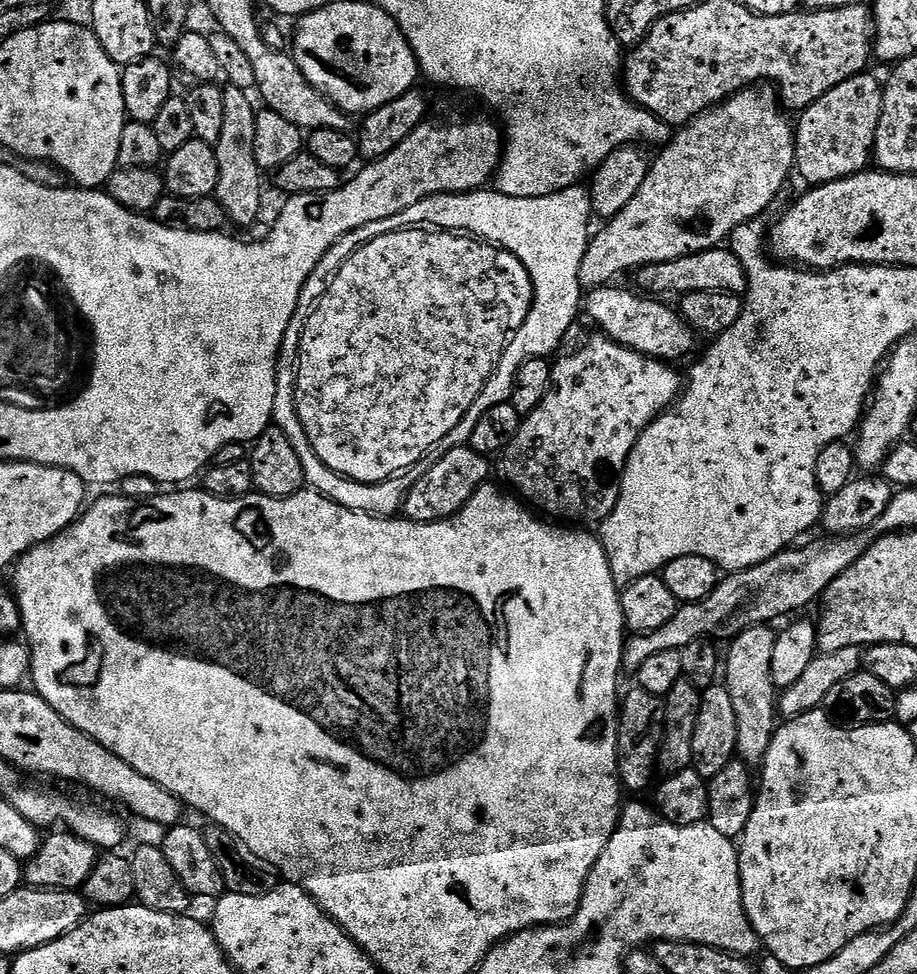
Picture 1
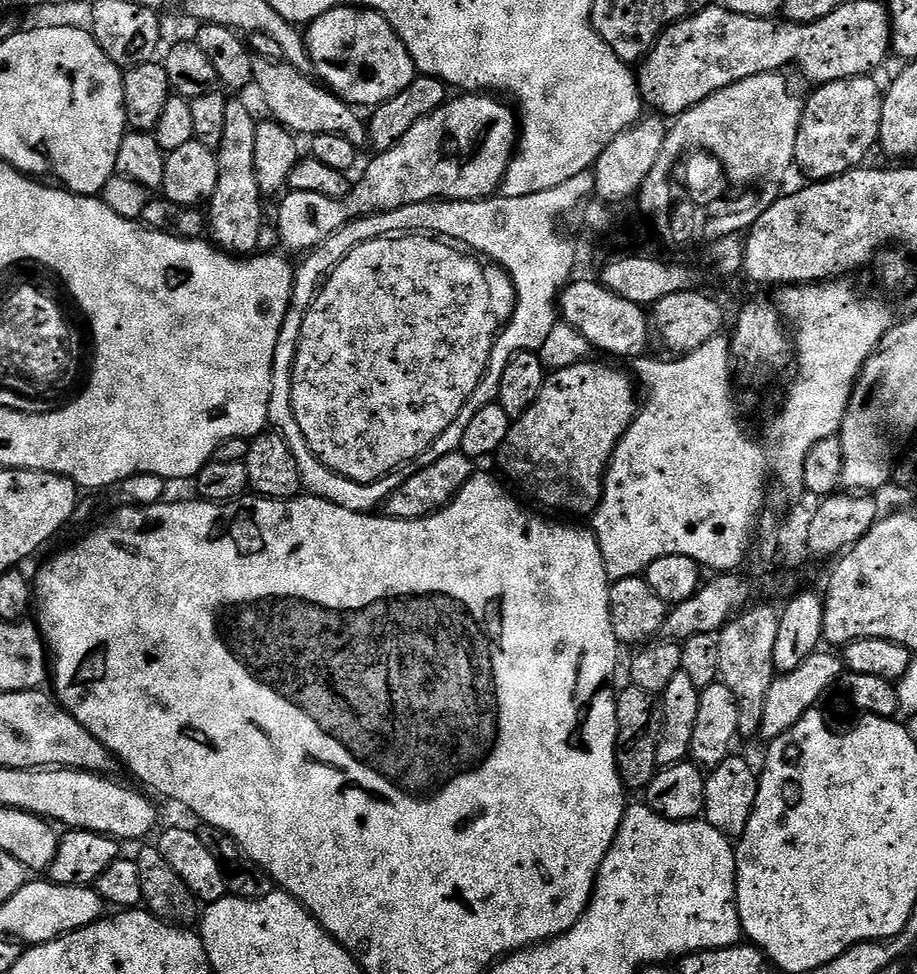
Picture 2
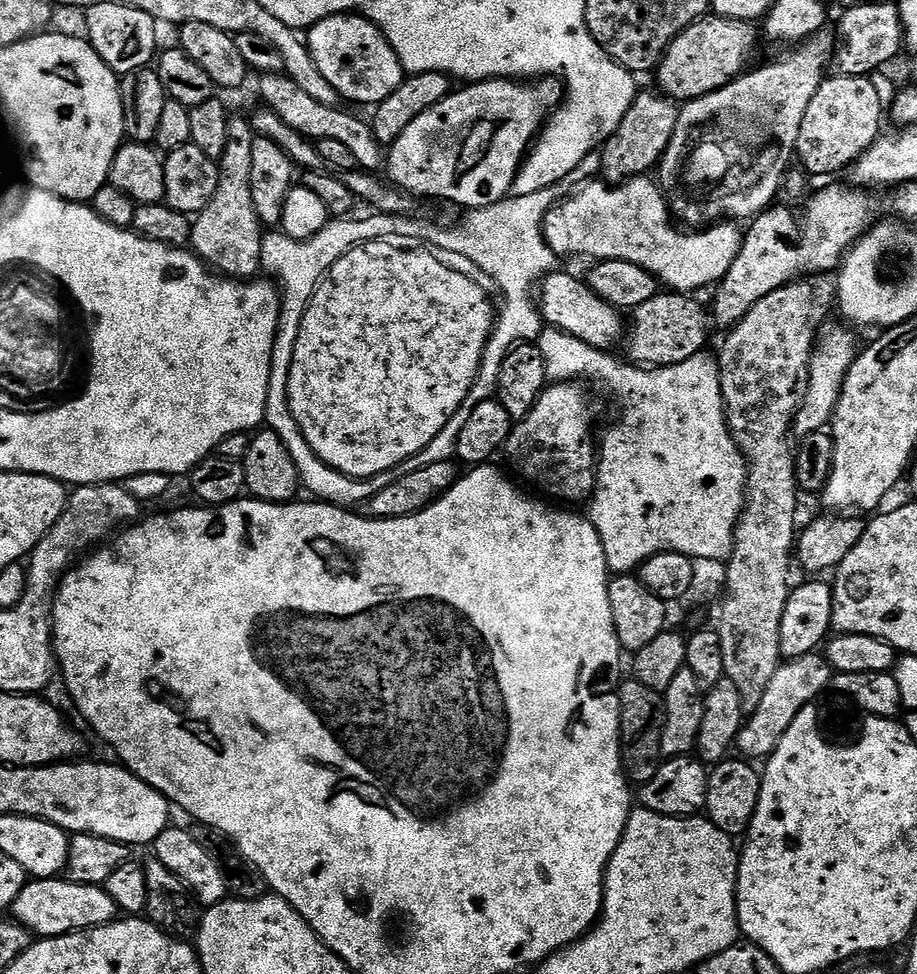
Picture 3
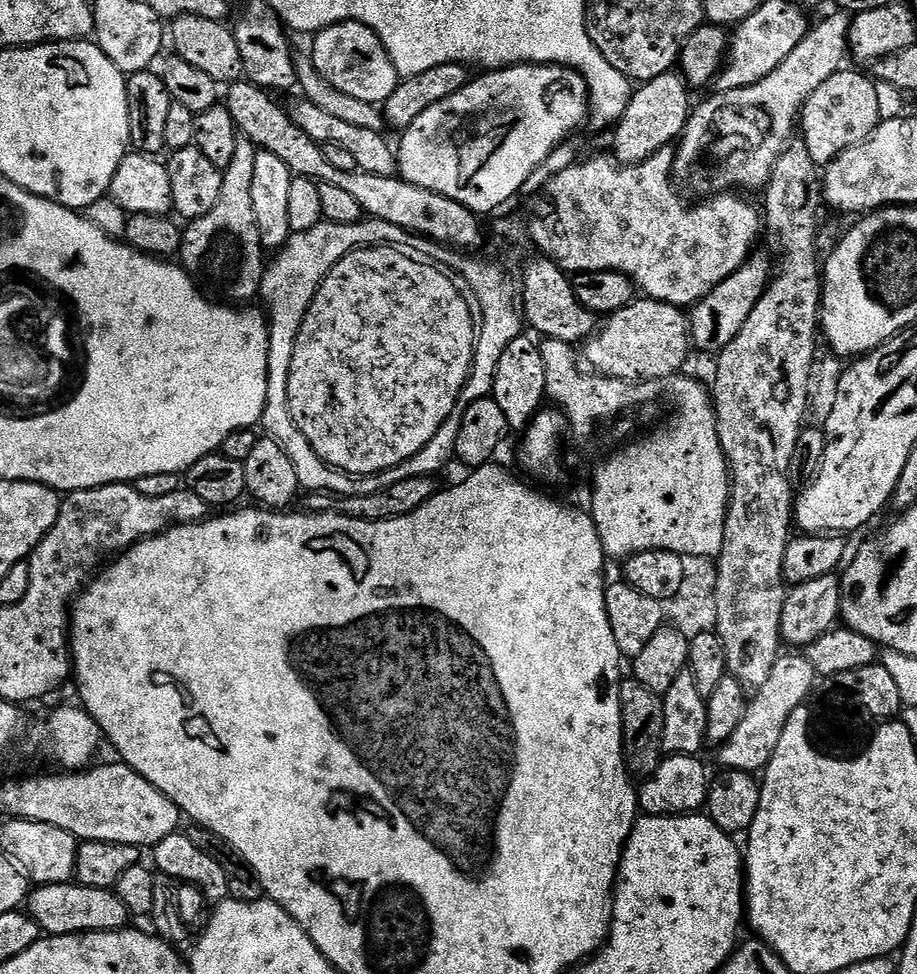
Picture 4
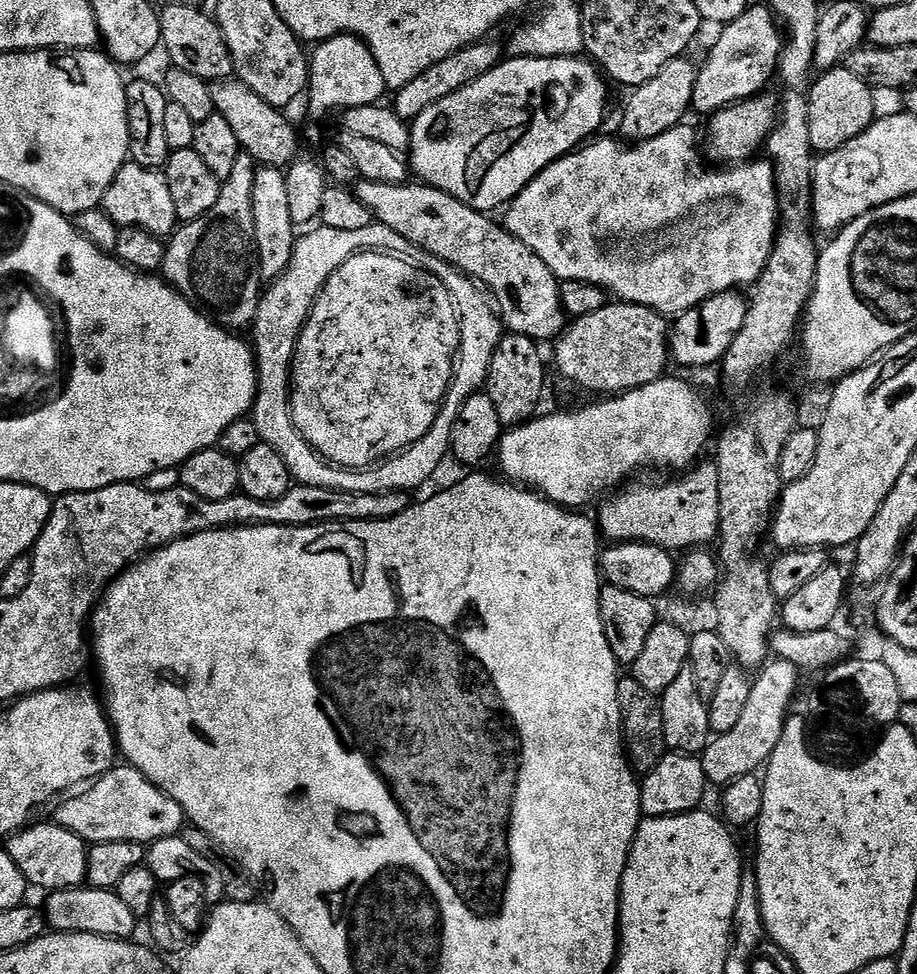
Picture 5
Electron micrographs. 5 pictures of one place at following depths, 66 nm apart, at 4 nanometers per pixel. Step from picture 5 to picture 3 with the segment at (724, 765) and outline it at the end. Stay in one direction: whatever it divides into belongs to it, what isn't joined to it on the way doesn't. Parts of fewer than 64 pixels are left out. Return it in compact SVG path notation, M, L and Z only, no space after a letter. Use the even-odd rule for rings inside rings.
M820 654L784 660L780 669L774 674L774 678L770 678L770 686L766 686L766 694L762 694L762 702L758 702L758 706L740 727L735 751L752 762L760 759L763 761L771 756L782 734L786 734L790 722L794 722L794 718L802 714L807 704L815 704L819 700L820 695L828 689L828 683L832 681L833 675L827 659Z

